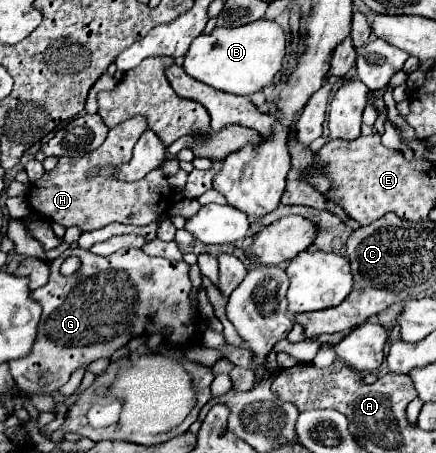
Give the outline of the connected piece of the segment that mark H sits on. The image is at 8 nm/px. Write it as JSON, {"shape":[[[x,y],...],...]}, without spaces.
{"shape":[[[135,115],[129,121],[123,121],[123,125],[117,125],[109,131],[105,143],[83,155],[83,157],[59,157],[59,163],[53,171],[43,173],[41,179],[37,179],[29,193],[27,201],[35,215],[43,219],[51,219],[53,223],[59,223],[63,227],[77,225],[81,231],[93,231],[101,229],[109,223],[129,223],[129,225],[147,225],[155,221],[159,215],[163,215],[171,203],[171,187],[167,183],[167,177],[163,171],[153,171],[145,175],[137,183],[123,183],[117,181],[111,173],[103,171],[97,177],[85,177],[91,169],[107,169],[117,167],[131,157],[131,149],[135,147],[135,135],[143,135],[147,131],[147,119],[143,115]]]}

